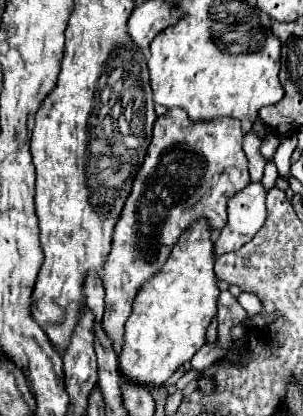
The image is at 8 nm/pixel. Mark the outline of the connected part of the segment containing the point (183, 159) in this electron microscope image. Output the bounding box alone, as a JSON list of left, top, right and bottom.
[101,107,251,357]

